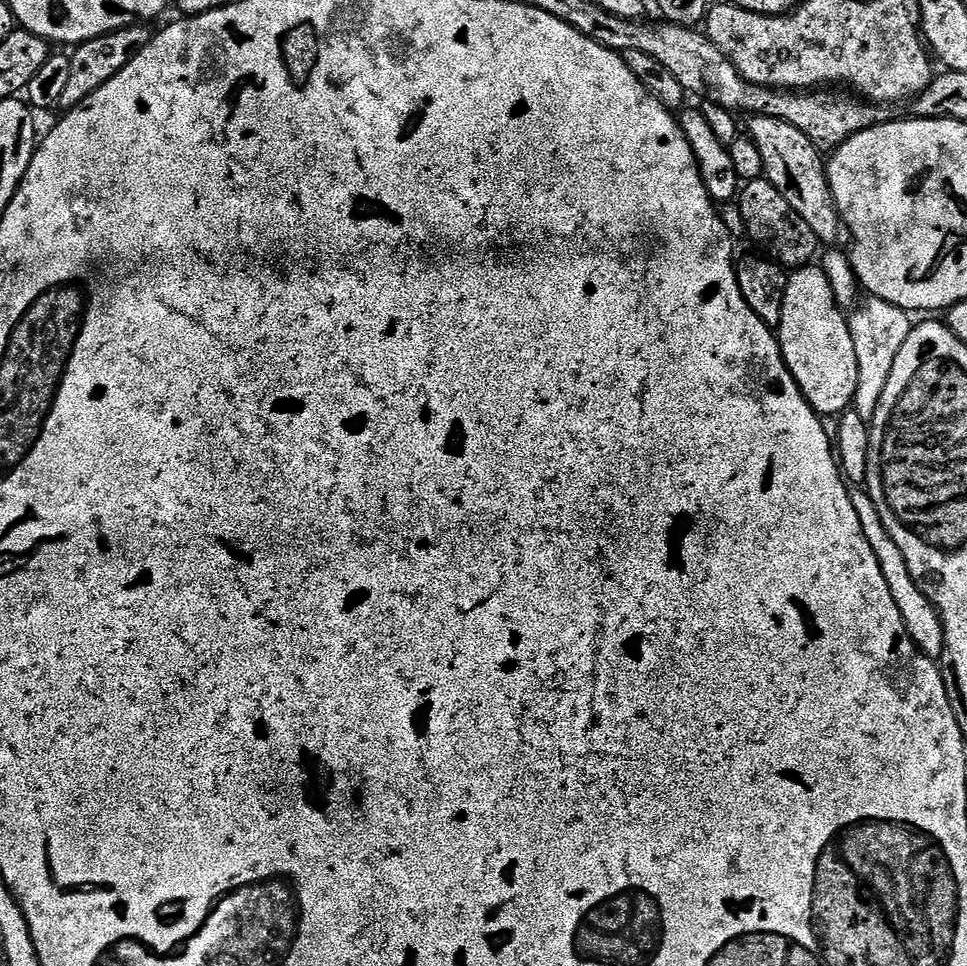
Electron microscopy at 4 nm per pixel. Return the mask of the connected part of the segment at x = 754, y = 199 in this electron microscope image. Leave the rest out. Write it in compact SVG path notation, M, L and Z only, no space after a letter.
M767 178L747 181L739 189L739 202L740 220L744 223L749 238L760 247L757 249L763 255L784 265L788 270L811 265L817 259L822 248L821 240L814 234L814 230L810 230L809 224L799 216L798 210L794 210L794 206L790 206L790 202L786 202L786 198L778 194L778 190Z

